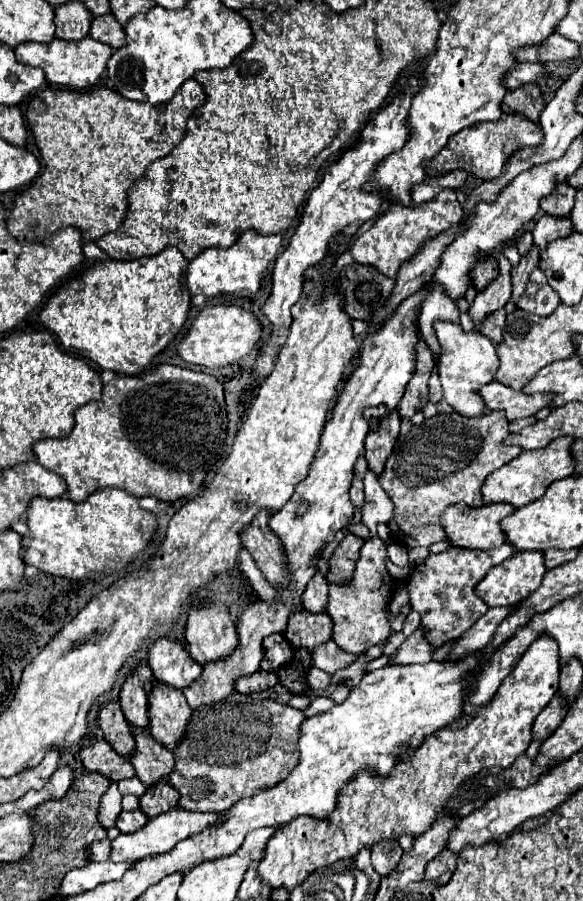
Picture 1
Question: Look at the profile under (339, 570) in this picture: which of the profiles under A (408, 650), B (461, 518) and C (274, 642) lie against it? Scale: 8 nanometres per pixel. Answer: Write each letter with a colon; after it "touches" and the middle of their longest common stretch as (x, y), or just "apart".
A: apart
B: apart
C: apart

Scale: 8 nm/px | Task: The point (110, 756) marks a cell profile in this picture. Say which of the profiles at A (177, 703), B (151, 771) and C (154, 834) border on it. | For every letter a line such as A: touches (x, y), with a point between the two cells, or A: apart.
A: apart
B: touches (132, 767)
C: apart

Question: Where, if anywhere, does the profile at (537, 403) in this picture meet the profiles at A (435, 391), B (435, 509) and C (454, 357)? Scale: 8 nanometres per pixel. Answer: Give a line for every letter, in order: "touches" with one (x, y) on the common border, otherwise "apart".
A: apart
B: touches (500, 410)
C: touches (482, 396)

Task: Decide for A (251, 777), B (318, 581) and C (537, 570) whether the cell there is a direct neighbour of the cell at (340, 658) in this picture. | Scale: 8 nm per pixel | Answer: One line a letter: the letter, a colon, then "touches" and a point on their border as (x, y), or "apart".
A: apart
B: apart
C: apart

